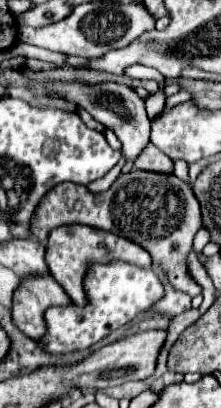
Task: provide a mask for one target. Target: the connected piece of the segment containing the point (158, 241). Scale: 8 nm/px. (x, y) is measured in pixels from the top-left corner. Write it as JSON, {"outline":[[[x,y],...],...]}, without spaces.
{"outline":[[[131,170],[129,174],[119,176],[113,186],[101,194],[91,194],[85,186],[63,182],[41,198],[29,222],[29,230],[39,242],[47,242],[49,232],[63,224],[89,224],[93,228],[115,232],[127,240],[137,242],[151,254],[153,260],[163,264],[175,288],[187,292],[191,298],[201,294],[199,284],[191,280],[183,268],[183,256],[191,252],[193,238],[201,228],[201,210],[193,190],[177,176]]]}

